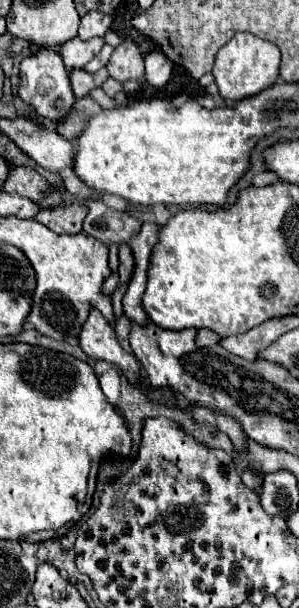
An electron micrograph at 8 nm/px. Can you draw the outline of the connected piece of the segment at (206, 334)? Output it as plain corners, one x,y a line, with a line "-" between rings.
199,330
197,332
197,338
195,338
196,345
199,349
204,349
213,344
219,344
221,336
217,336
215,332
211,330

